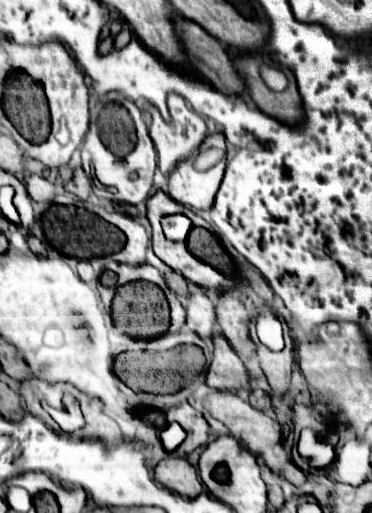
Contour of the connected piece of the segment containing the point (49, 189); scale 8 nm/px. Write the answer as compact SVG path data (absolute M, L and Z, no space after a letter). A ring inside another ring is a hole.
M31 175L27 178L25 188L29 196L35 202L51 203L55 196L54 185L46 178L39 175Z

